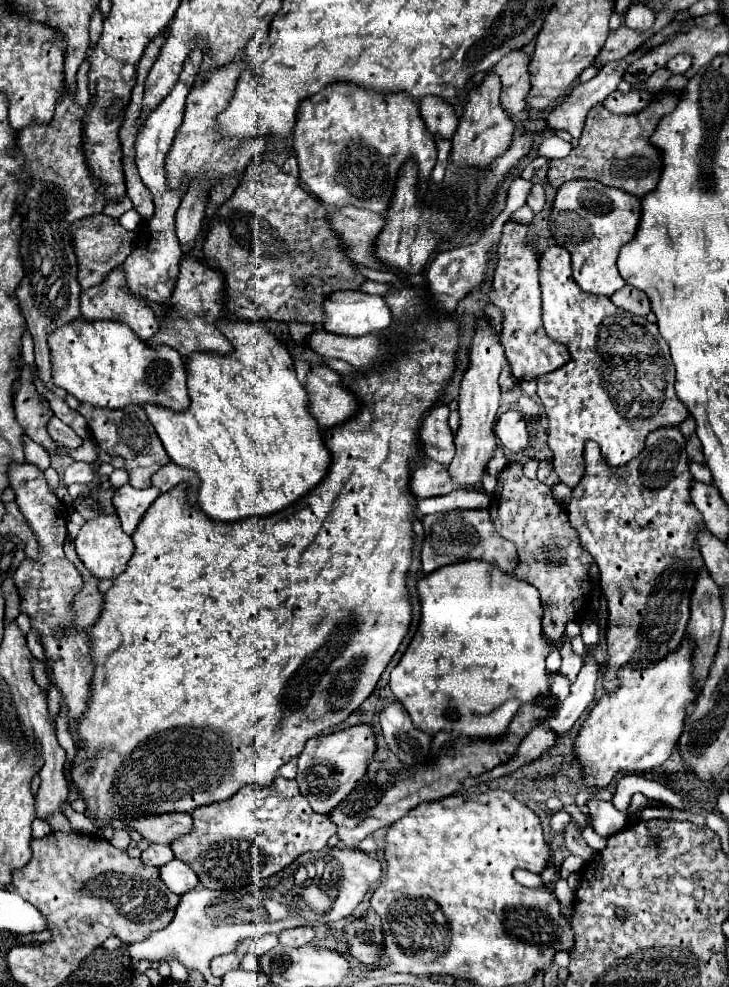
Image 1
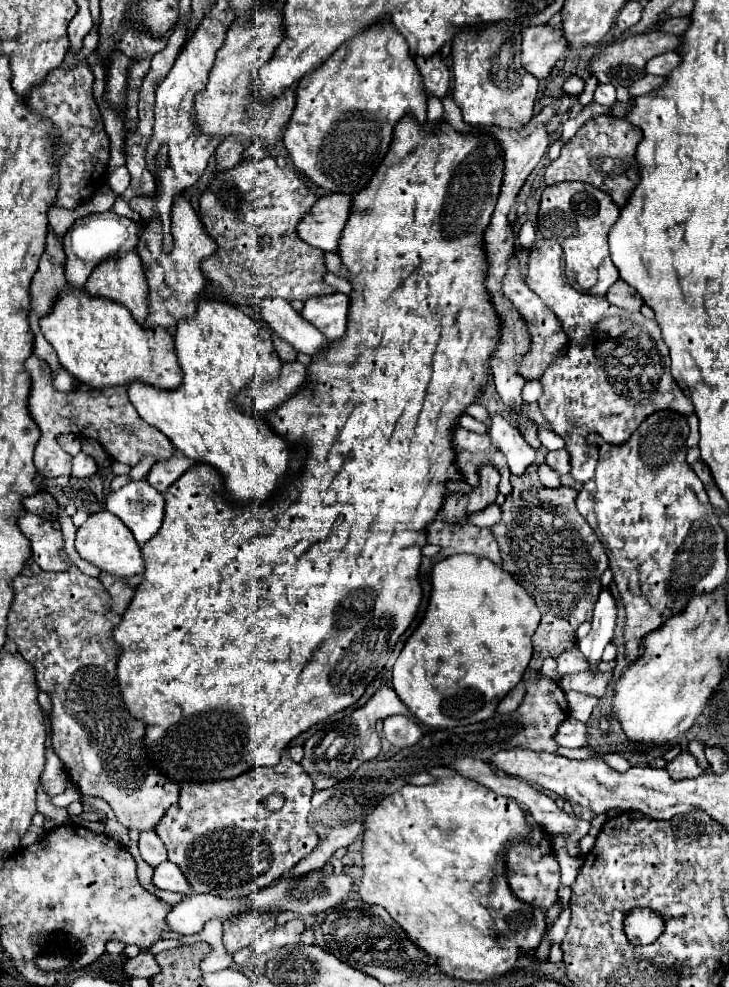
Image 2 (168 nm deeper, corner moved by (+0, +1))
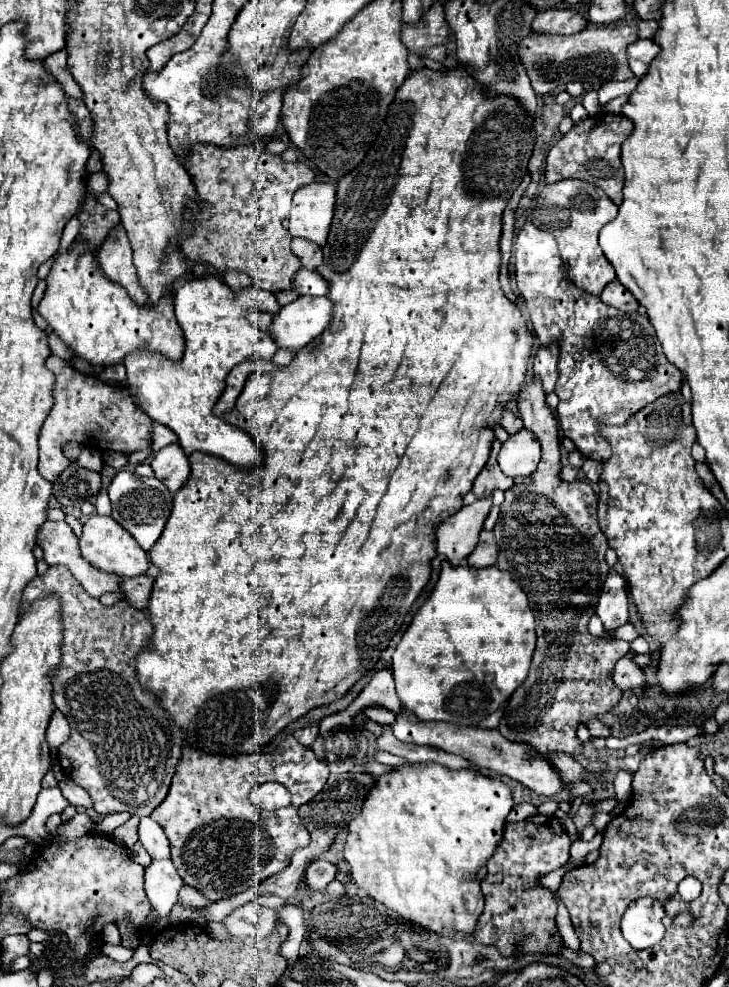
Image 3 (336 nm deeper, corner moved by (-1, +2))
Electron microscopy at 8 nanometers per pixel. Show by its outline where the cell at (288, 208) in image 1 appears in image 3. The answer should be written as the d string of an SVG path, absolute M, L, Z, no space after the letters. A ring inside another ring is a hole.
M250 142L238 148L218 148L210 144L196 144L192 156L186 158L188 174L196 186L196 204L200 208L198 230L182 242L182 250L190 262L202 262L214 266L220 274L228 270L250 274L258 288L268 292L282 292L292 288L292 278L302 268L300 258L292 252L292 236L282 226L282 220L290 212L292 196L298 188L312 184L314 172L304 162L284 162L280 154L270 154L262 142Z

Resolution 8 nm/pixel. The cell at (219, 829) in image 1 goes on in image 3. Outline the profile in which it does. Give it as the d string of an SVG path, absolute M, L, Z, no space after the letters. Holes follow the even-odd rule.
M280 746L278 750L218 758L184 748L166 800L150 814L170 840L172 862L182 880L210 902L258 886L282 870L296 848L310 844L310 834L298 816L298 808L324 788L328 766L310 748L304 752L304 748ZM270 780L288 788L292 794L290 810L266 812L250 802L252 788Z

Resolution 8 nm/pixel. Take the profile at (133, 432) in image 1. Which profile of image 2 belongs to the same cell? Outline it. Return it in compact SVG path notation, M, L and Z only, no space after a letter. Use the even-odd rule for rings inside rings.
M31 355L25 363L31 373L33 387L29 395L29 411L35 423L41 429L41 439L35 447L35 467L43 477L70 476L73 457L65 452L57 442L61 433L73 433L77 437L95 439L103 445L103 449L119 463L137 465L141 457L153 455L157 461L169 459L173 455L173 443L155 427L147 425L127 397L127 387L107 387L107 389L91 389L91 391L69 391L61 393L53 387L53 371L51 367Z

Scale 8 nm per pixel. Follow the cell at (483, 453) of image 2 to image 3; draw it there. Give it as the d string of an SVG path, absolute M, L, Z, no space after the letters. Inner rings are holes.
M494 440L492 442L492 452L490 452L490 458L486 462L486 466L482 468L482 472L478 474L478 478L474 480L474 488L472 492L476 494L476 498L484 498L486 494L492 494L492 490L500 488L500 490L510 490L514 486L512 478L502 474L498 462L496 462L496 454L500 450L500 442Z

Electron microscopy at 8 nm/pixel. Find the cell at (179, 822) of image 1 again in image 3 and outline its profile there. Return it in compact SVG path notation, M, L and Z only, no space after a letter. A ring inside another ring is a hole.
M50 566L44 576L36 576L28 582L20 602L20 616L24 616L36 600L44 596L60 598L60 612L64 624L62 640L62 662L50 674L54 686L54 704L70 722L70 738L58 748L58 760L62 770L82 786L94 804L94 810L102 816L114 812L130 812L132 816L150 816L158 808L168 790L182 754L184 734L154 698L138 686L134 672L134 656L146 646L152 636L152 624L142 610L134 610L126 600L118 600L114 606L102 606L98 598L86 594L78 580L64 566Z

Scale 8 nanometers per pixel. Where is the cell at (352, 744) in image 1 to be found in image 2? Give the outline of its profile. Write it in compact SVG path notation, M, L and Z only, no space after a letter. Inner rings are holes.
M383 685L379 687L373 697L359 709L351 711L349 713L351 717L343 717L339 721L333 721L333 723L327 723L325 727L321 727L315 735L311 735L307 741L305 741L305 755L301 759L301 765L305 767L305 771L309 771L313 783L315 783L315 789L319 791L321 787L331 787L331 785L337 785L341 779L349 777L361 763L365 761L371 761L379 755L381 751L381 739L375 731L375 721L377 719L387 719L391 715L405 715L409 717L411 721L417 723L417 719L411 715L411 711L401 703L401 699L397 697L397 693Z

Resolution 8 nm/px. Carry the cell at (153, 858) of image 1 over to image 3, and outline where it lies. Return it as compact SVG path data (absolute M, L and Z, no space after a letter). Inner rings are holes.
M150 816L140 818L138 838L140 838L140 844L146 848L146 852L152 858L170 858L168 838L166 838L164 830Z

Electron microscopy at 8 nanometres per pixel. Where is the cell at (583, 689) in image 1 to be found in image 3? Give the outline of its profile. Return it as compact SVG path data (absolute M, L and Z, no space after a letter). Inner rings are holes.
M610 572L598 606L596 614L600 616L606 630L616 630L618 626L624 626L628 622L628 596L626 596L626 580L618 572Z

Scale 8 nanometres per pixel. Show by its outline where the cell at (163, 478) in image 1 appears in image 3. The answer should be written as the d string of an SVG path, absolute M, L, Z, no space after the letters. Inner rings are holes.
M170 444L156 452L156 456L150 462L154 476L164 482L164 486L170 492L176 492L188 478L190 466L188 466L188 456L178 444Z

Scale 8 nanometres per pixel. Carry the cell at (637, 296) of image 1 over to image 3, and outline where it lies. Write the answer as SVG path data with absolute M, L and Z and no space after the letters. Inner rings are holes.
M612 280L612 282L604 288L604 292L600 294L600 298L602 298L606 304L610 304L610 306L622 310L622 312L634 312L634 310L640 306L638 300L630 294L630 290L626 290L618 280Z

